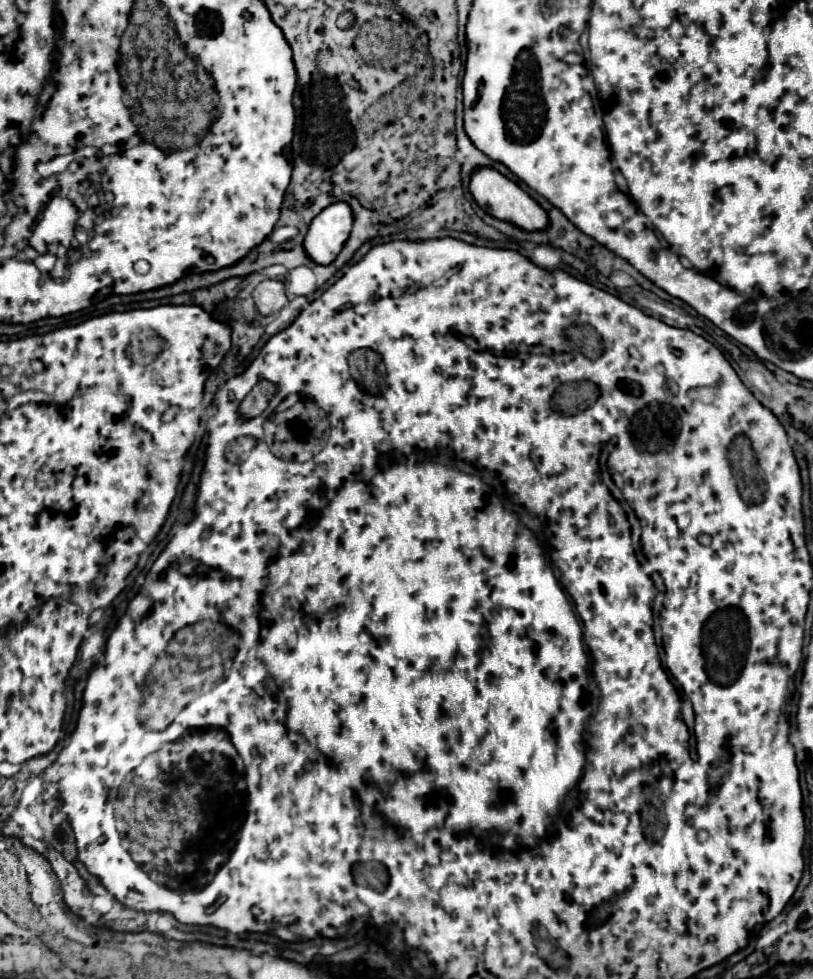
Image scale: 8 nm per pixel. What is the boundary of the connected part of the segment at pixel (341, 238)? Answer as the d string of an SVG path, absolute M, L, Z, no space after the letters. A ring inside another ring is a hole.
M333 203L325 207L309 225L303 247L311 261L329 265L349 239L353 225L353 211L347 203Z

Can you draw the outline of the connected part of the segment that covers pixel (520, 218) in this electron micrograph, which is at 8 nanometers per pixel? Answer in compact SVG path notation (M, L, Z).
M477 167L477 171L471 173L471 183L469 183L469 191L473 195L473 199L477 201L477 205L497 217L497 219L503 219L503 221L509 221L509 223L515 223L517 227L525 229L525 231L541 231L547 227L549 223L549 217L547 213L513 181L509 181L505 175L501 175L499 171L491 169L491 167Z

